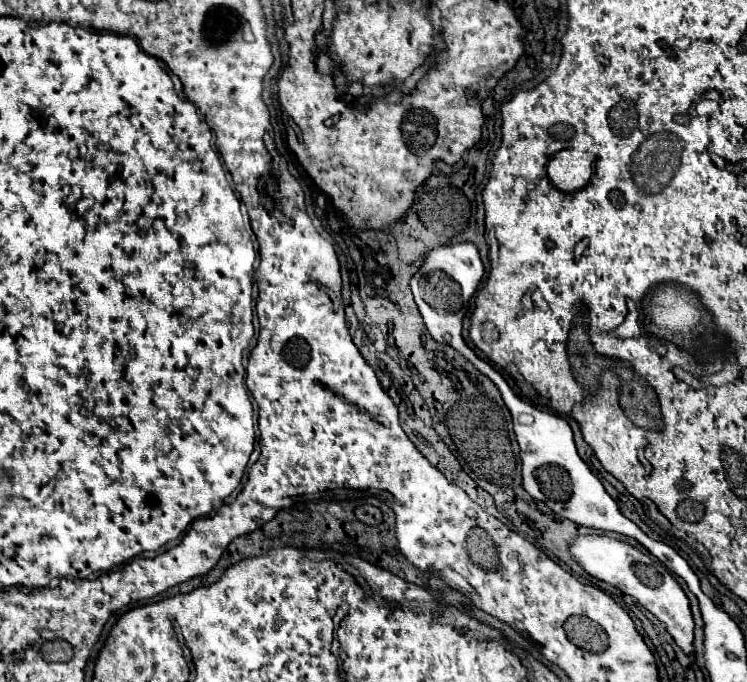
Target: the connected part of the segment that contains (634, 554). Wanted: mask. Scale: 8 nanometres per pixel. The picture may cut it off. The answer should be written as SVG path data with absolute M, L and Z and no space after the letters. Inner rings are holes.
M575 535L569 543L569 553L591 577L601 579L617 587L625 595L635 597L649 613L653 613L667 627L669 635L685 651L685 655L693 653L693 617L689 611L687 595L655 557L609 535Z

